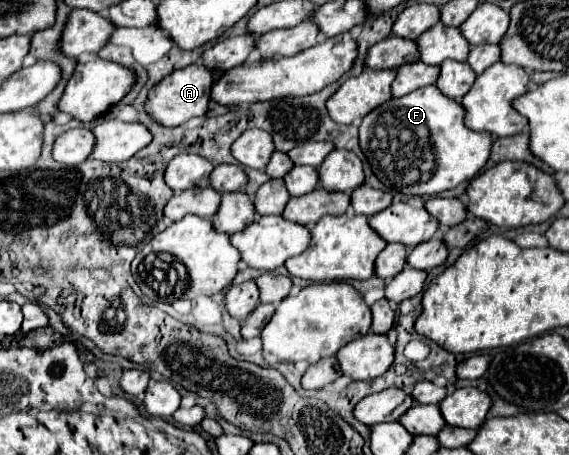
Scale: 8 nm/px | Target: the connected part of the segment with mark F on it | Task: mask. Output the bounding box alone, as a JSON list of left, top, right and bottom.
[360,85,492,195]

